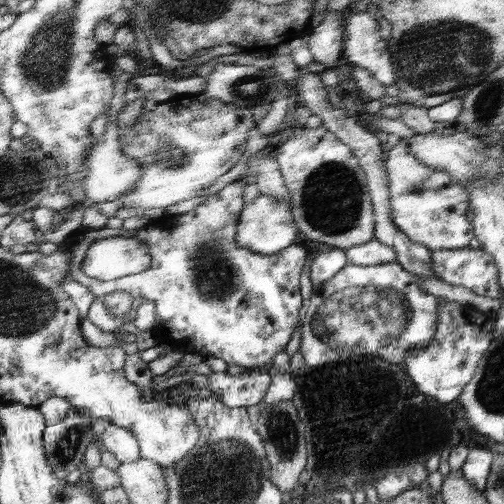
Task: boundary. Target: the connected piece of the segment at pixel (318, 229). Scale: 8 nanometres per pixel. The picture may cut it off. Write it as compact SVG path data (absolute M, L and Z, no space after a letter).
M322 124L316 128L304 127L302 133L278 145L276 160L290 191L291 211L296 214L296 226L299 226L300 234L305 237L305 243L346 250L350 246L366 244L374 239L374 213L367 191L366 175L350 146L340 142Z

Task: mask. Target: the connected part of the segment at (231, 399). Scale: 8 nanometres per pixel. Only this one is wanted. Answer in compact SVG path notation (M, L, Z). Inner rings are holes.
M248 370L242 375L232 375L227 372L212 372L208 374L210 376L211 388L219 389L220 402L224 406L231 408L247 408L248 406L255 406L266 397L268 389L270 388L271 383L271 372L257 372Z

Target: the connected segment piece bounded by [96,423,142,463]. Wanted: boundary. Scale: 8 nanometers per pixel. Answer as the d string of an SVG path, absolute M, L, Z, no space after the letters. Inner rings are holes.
M112 423L97 438L104 448L122 462L136 462L141 458L139 440L128 430Z

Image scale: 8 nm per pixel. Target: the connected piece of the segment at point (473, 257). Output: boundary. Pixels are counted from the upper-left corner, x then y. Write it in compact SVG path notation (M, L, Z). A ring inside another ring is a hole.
M470 247L431 251L432 276L452 286L468 288L478 296L492 299L503 296L498 267L488 252Z

